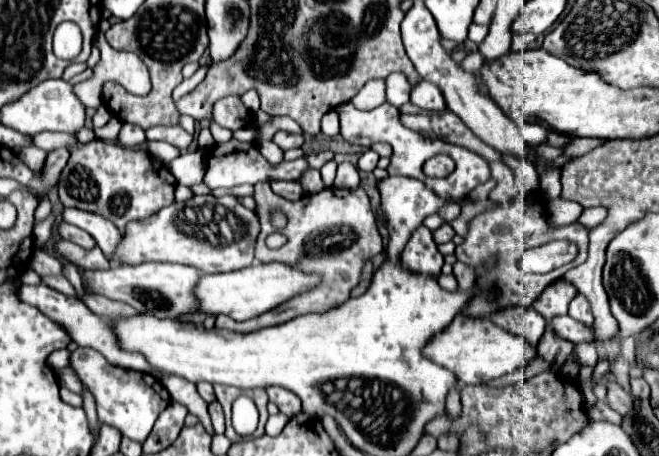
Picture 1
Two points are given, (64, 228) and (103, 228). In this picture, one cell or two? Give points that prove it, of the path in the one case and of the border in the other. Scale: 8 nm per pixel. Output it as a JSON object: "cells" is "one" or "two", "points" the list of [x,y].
{"cells":"two","points":[[63,222],[70,223],[89,233],[95,239],[96,246]]}

